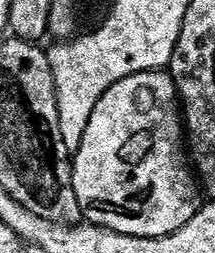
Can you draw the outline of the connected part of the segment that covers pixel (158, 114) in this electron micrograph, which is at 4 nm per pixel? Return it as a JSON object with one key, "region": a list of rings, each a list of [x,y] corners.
{"region":[[[158,71],[131,75],[127,79],[123,79],[111,86],[103,95],[103,99],[99,99],[99,103],[91,115],[91,123],[87,123],[83,143],[78,147],[72,162],[75,195],[79,199],[79,207],[84,220],[90,225],[98,225],[100,229],[110,229],[116,233],[131,235],[132,237],[162,237],[168,233],[179,231],[179,227],[183,227],[183,223],[191,223],[191,219],[197,214],[199,208],[199,200],[197,201],[197,193],[199,197],[199,181],[195,176],[194,170],[187,167],[187,149],[183,144],[183,113],[179,108],[177,88],[168,72]]]}

